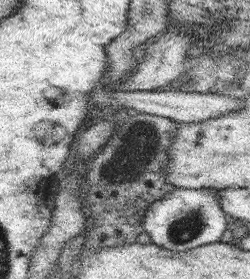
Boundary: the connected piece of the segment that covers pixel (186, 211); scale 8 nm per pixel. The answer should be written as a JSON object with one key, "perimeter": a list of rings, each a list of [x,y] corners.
{"perimeter":[[[177,187],[164,200],[156,201],[145,218],[146,230],[152,242],[174,252],[188,252],[206,244],[220,242],[228,232],[232,218],[219,196],[214,188]]]}

